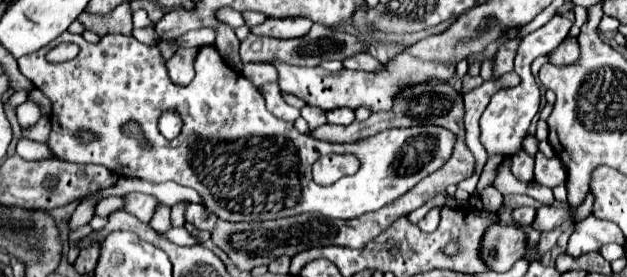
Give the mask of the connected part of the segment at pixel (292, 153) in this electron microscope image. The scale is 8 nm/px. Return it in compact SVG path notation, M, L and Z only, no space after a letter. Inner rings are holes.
M67 31L63 33L63 37L59 37L59 41L77 43L81 47L79 55L65 63L49 63L47 53L55 47L51 41L47 49L39 49L35 53L29 53L27 57L17 59L21 73L31 79L31 83L41 89L53 105L53 133L49 135L47 145L55 151L55 155L59 159L75 163L99 163L111 169L113 173L125 177L139 177L151 183L175 181L179 185L191 187L201 195L203 207L221 217L223 221L267 221L279 217L293 217L295 213L309 211L321 213L331 219L361 217L369 211L381 209L387 203L393 203L397 197L415 187L421 179L441 169L451 159L451 151L457 141L457 135L435 125L387 129L357 143L343 145L303 135L293 127L293 123L277 119L273 113L267 111L265 99L259 89L251 81L247 81L239 71L231 69L213 43L199 47L195 59L195 79L187 87L181 87L169 79L159 49L139 43L133 35L111 33L101 37L99 43L89 43L81 35ZM159 111L177 111L181 115L183 129L179 137L169 141L159 133ZM127 121L139 121L145 135L149 137L149 149L121 133L121 127ZM83 131L91 133L93 139L85 141L81 137ZM331 153L355 155L361 161L361 167L353 177L343 177L329 187L321 187L311 179L311 165L319 157Z

